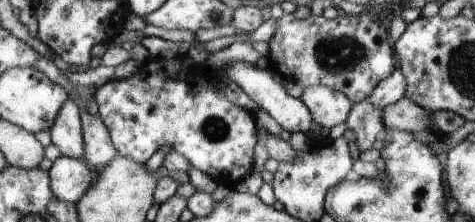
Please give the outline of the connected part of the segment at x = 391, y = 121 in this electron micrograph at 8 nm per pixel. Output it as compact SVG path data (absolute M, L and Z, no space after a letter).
M408 98L382 109L382 123L385 129L404 130L408 132L431 130L431 113L419 107Z

